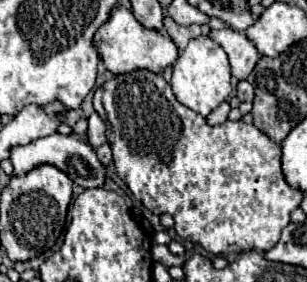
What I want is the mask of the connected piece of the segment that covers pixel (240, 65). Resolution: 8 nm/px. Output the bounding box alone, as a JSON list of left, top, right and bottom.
[208,28,260,80]

